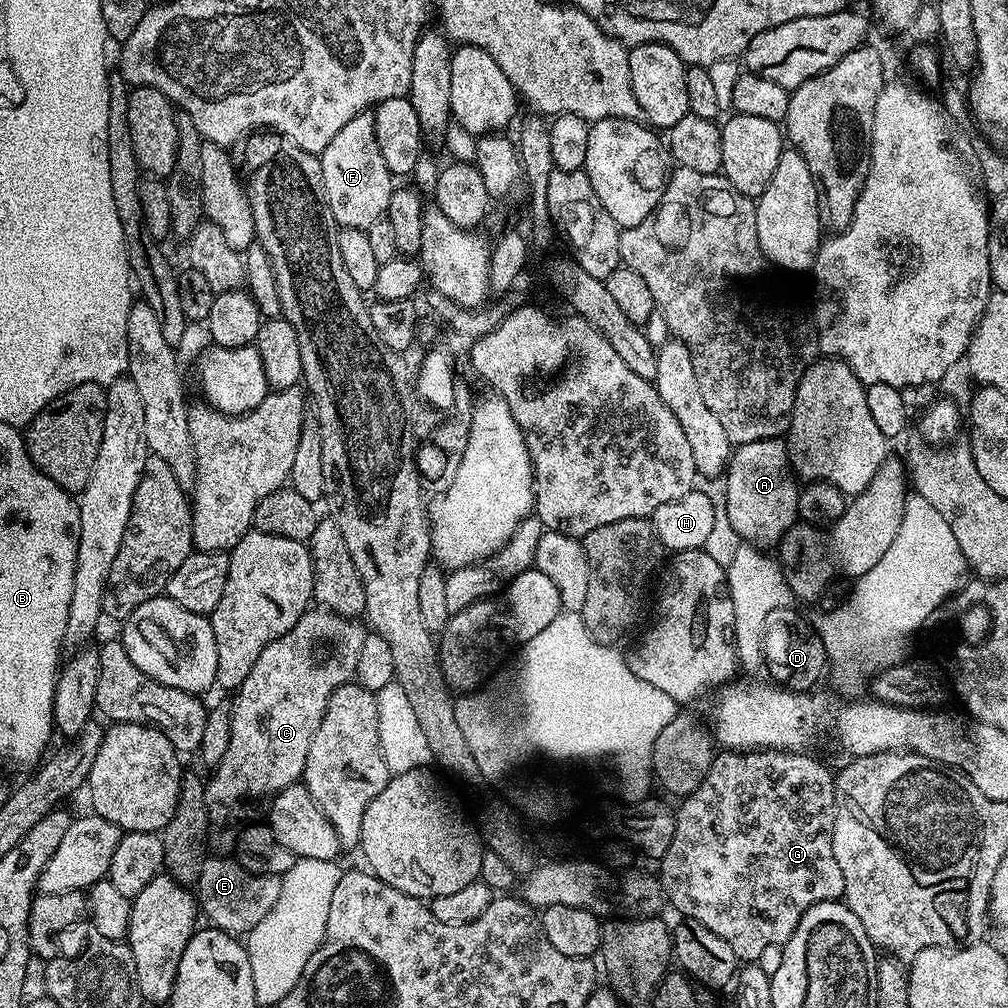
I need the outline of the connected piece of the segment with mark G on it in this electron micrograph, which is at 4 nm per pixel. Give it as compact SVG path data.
M761 748L761 749L759 749L759 750L753 750L753 751L750 751L750 752L734 752L734 751L731 751L731 750L720 750L720 751L717 751L717 752L716 752L716 753L715 753L715 755L713 755L713 758L712 758L712 761L711 761L711 762L710 762L710 770L706 770L706 778L702 778L702 782L698 782L698 790L694 790L694 791L693 791L693 792L691 792L691 794L689 794L689 795L688 795L688 796L686 796L686 797L683 797L683 799L681 799L681 800L680 800L680 801L679 801L679 804L680 804L680 808L679 808L679 804L678 804L678 807L677 807L677 808L676 808L676 809L675 809L675 813L676 813L676 825L675 825L675 826L674 826L674 838L670 838L670 846L669 846L669 847L668 847L668 849L667 849L667 850L666 850L666 854L665 854L665 855L664 855L664 856L661 856L661 857L659 857L659 860L658 860L658 864L660 864L660 872L659 872L659 871L658 871L658 879L659 879L659 881L660 881L660 887L661 887L661 889L662 889L662 896L663 896L663 899L664 899L664 900L665 900L665 901L667 901L667 903L668 903L668 900L669 900L669 902L670 902L670 903L672 903L672 904L673 904L673 906L674 906L674 907L676 907L676 908L677 908L677 910L678 910L678 911L680 911L680 912L681 912L681 914L682 914L682 915L684 915L684 917L683 917L683 919L684 919L684 920L685 920L685 921L690 921L690 920L693 920L693 921L694 921L694 922L702 922L702 926L706 926L706 930L714 930L714 934L718 934L718 938L722 938L722 939L723 939L723 940L724 940L724 941L726 941L726 942L730 942L730 946L731 946L731 947L732 947L732 949L733 949L733 950L734 950L734 954L735 954L735 955L736 955L736 959L737 959L737 961L740 961L740 962L756 962L756 961L757 961L757 960L758 960L758 958L759 958L759 955L760 955L760 954L762 954L762 950L764 950L764 949L765 949L765 947L766 947L766 946L774 946L774 945L775 945L775 944L781 944L781 945L784 945L784 944L785 944L785 943L786 943L786 941L788 941L788 940L789 940L789 939L790 939L790 937L791 937L791 936L792 936L792 935L793 935L793 934L794 934L794 930L795 930L795 929L796 929L796 927L797 927L797 926L798 926L798 922L799 922L799 921L800 921L800 919L801 919L801 918L802 918L802 914L806 914L806 910L807 910L807 909L808 909L808 908L809 908L809 907L810 907L810 906L814 906L814 905L815 905L815 904L817 904L817 903L818 903L818 902L830 902L830 901L831 901L831 900L840 900L840 899L841 899L841 897L843 897L843 894L844 894L844 879L843 879L843 878L842 878L842 869L840 869L840 867L839 867L839 866L838 866L838 858L834 858L834 842L833 842L833 841L832 841L832 835L833 835L833 834L834 834L834 818L835 818L835 817L836 817L836 781L835 781L835 779L834 779L834 772L833 772L833 769L831 769L831 770L830 770L830 769L828 769L828 768L827 768L827 766L826 766L826 765L824 765L824 764L823 764L823 762L822 762L822 761L820 761L820 760L815 760L815 758L814 758L814 757L812 757L812 756L808 756L808 755L812 755L812 754L805 754L805 753L804 753L804 752L777 752L777 751L775 751L775 750L773 750L773 749L771 749L771 748Z

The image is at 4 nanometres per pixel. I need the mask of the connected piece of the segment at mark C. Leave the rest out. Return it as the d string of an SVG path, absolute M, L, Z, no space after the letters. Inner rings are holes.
M309 607L282 638L270 642L258 654L246 682L235 689L236 697L230 703L230 747L222 754L222 762L211 773L212 781L207 781L205 790L209 822L215 829L214 844L216 840L221 853L233 851L238 832L228 828L231 824L251 821L260 803L262 808L278 790L303 777L310 742L322 726L332 692L356 675L358 653L366 635L365 625L360 623L359 619L339 616L326 608Z

